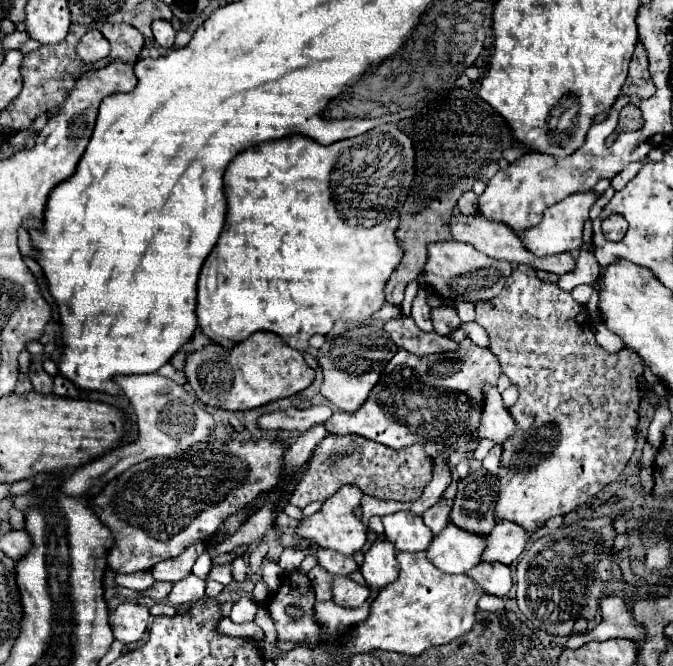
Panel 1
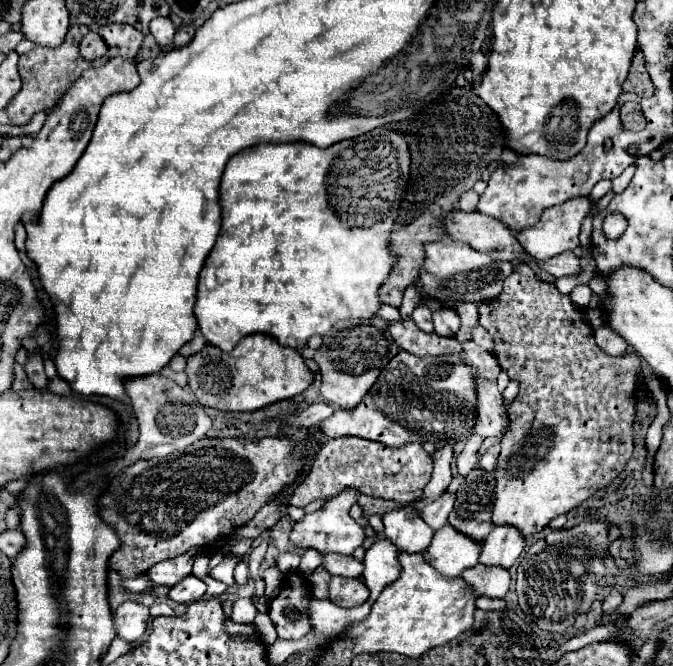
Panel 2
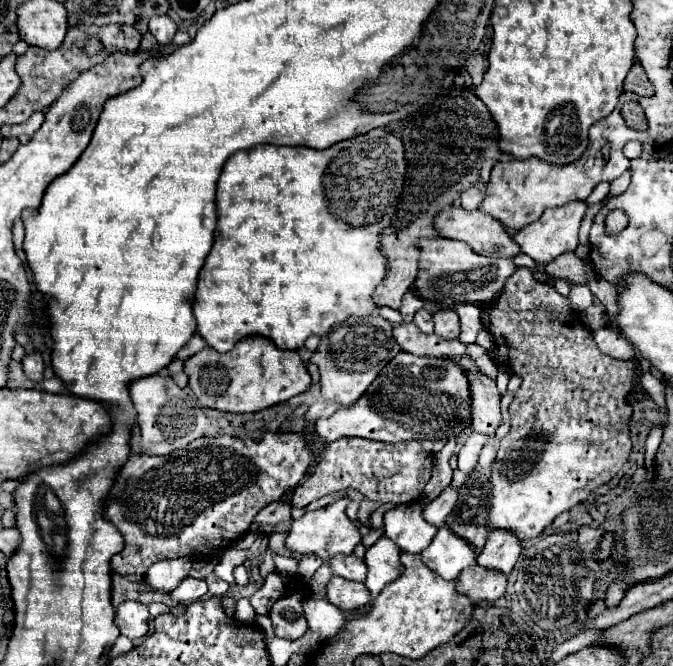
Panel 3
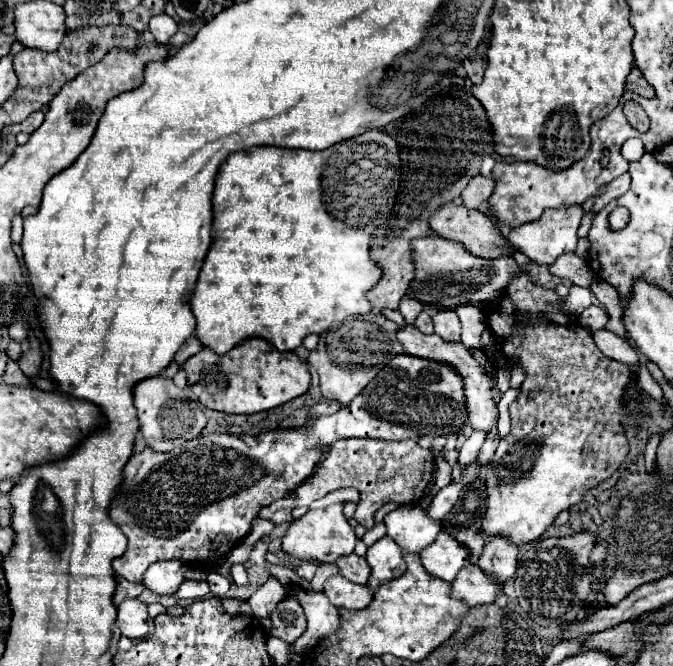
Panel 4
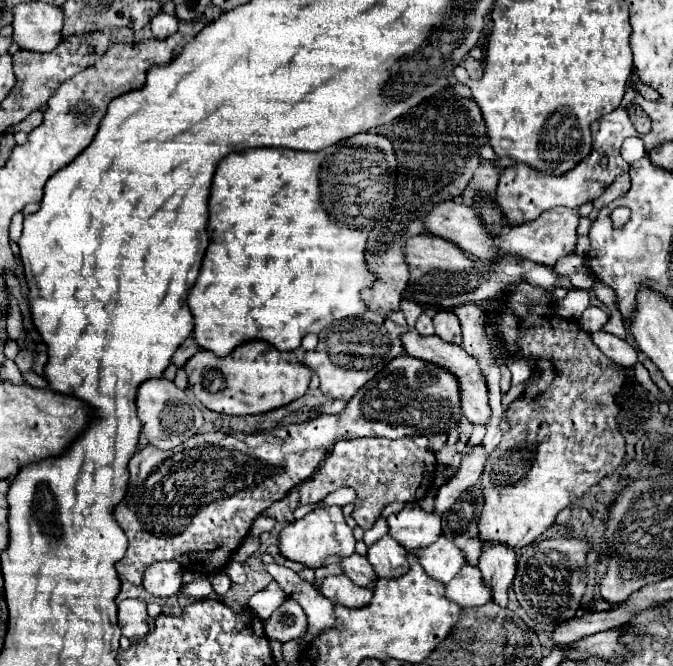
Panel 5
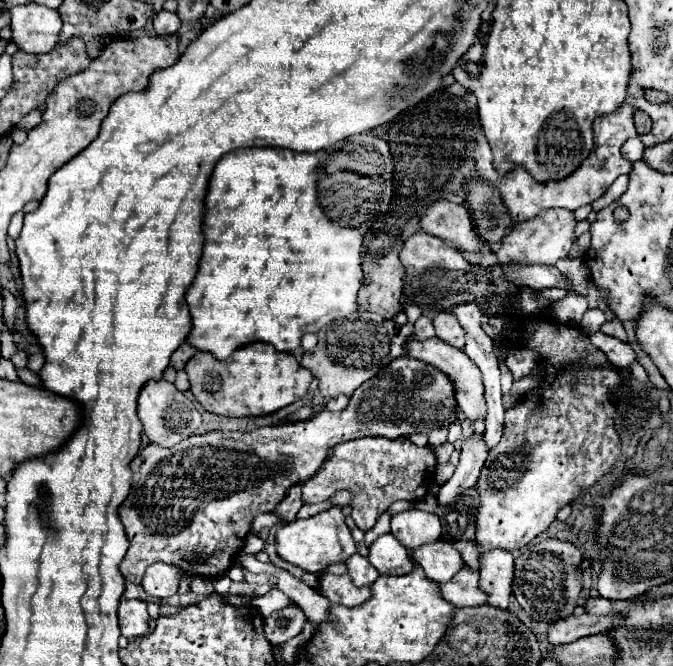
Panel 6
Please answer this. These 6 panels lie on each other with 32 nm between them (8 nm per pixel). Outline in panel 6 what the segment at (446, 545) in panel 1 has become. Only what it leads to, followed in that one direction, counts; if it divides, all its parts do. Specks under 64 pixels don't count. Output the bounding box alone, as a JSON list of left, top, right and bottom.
[410,538,464,584]

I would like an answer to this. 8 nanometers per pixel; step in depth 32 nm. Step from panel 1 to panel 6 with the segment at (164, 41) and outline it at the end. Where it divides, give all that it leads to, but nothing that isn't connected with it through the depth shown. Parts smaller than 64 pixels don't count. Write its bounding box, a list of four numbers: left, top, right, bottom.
[152,10,180,36]

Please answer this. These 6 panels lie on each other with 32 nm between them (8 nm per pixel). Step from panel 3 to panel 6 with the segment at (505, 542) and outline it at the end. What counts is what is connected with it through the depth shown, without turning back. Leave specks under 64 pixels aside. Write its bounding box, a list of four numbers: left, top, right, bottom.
[480,550,514,608]

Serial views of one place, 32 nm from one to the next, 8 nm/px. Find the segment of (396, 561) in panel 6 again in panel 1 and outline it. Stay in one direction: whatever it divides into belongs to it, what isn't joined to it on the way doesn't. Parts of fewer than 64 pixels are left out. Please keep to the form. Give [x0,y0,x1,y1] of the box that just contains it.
[360,538,400,592]

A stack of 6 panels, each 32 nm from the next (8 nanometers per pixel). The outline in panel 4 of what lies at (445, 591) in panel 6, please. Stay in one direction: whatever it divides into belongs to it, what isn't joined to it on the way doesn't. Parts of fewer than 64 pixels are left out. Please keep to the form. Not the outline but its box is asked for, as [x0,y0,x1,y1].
[452,564,502,606]

